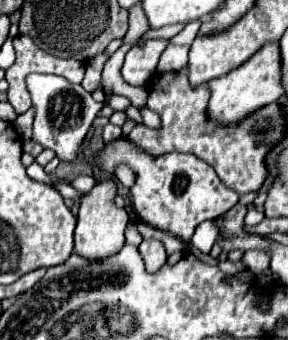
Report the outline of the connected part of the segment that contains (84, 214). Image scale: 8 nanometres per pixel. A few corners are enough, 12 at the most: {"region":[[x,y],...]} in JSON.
{"region":[[112,180],[82,200],[74,254],[98,262],[124,246],[128,214]]}

